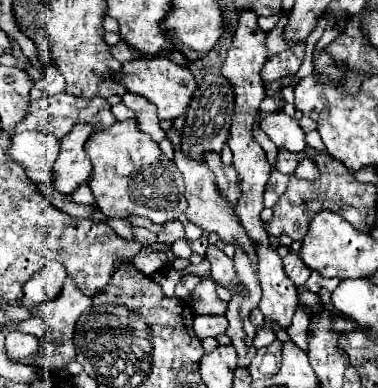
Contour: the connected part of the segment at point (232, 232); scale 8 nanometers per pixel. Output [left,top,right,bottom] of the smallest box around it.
[166,128,256,272]

